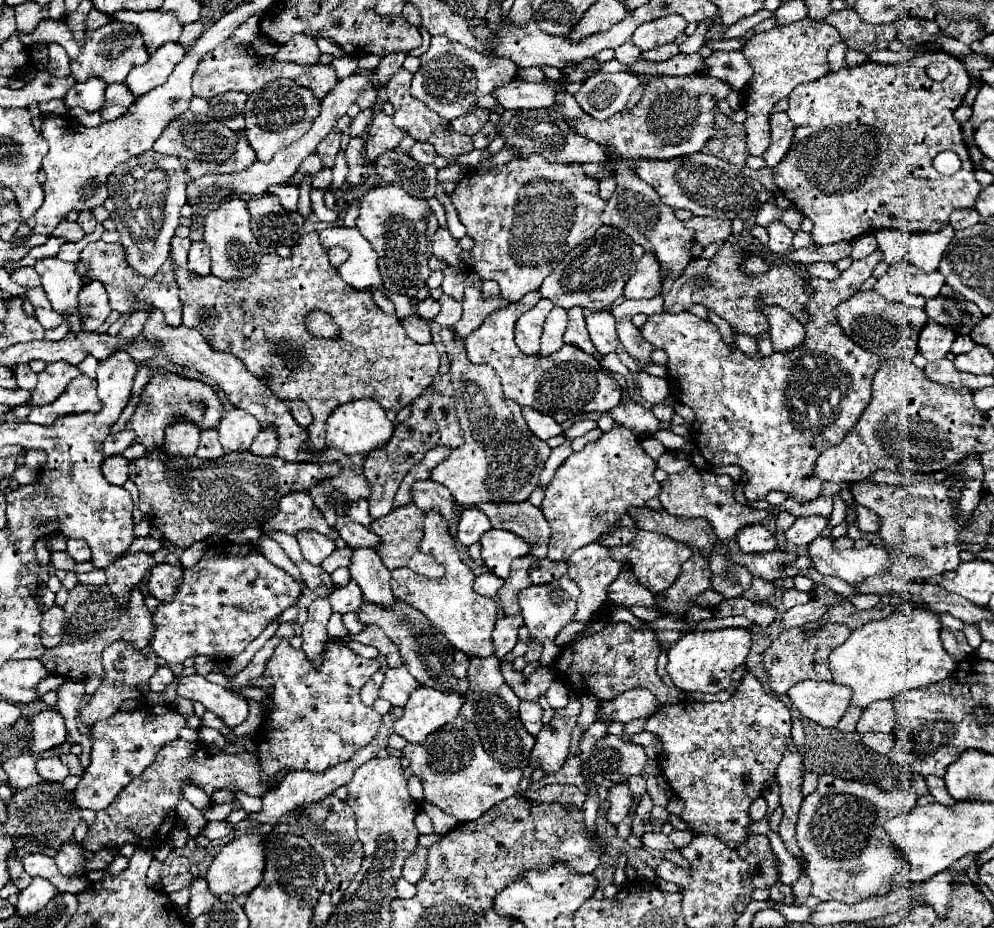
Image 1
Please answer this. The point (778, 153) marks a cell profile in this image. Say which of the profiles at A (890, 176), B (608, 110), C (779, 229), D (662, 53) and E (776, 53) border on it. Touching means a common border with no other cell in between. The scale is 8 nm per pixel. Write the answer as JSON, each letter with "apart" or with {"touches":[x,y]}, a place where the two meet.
{"A":{"touches":[792,139]},"B":"apart","C":"apart","D":"apart","E":{"touches":[769,134]}}

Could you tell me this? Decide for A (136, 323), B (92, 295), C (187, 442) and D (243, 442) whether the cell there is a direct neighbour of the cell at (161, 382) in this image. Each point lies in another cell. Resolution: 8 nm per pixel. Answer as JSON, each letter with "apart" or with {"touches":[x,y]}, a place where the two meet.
{"A":"apart","B":"apart","C":{"touches":[179,418]},"D":{"touches":[219,420]}}

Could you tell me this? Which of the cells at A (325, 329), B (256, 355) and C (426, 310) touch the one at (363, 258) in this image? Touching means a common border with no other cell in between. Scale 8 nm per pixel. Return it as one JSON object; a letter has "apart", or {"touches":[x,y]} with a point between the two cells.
{"A":"apart","B":{"touches":[347,282]},"C":"apart"}

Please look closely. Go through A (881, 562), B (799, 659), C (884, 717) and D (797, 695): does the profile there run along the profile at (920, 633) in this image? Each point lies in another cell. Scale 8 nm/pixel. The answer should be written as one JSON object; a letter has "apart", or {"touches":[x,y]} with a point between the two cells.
{"A":"apart","B":{"touches":[832,651]},"C":{"touches":[877,700]},"D":{"touches":[847,685]}}

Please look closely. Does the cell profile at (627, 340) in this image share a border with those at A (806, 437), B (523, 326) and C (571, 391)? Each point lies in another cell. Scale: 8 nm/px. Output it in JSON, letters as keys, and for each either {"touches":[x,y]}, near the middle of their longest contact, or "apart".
{"A":{"touches":[645,340]},"B":"apart","C":"apart"}

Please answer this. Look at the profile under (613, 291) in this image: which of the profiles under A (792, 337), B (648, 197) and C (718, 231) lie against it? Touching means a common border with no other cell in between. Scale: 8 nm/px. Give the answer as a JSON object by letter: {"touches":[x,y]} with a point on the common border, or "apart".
{"A":"apart","B":{"touches":[626,234]},"C":"apart"}

